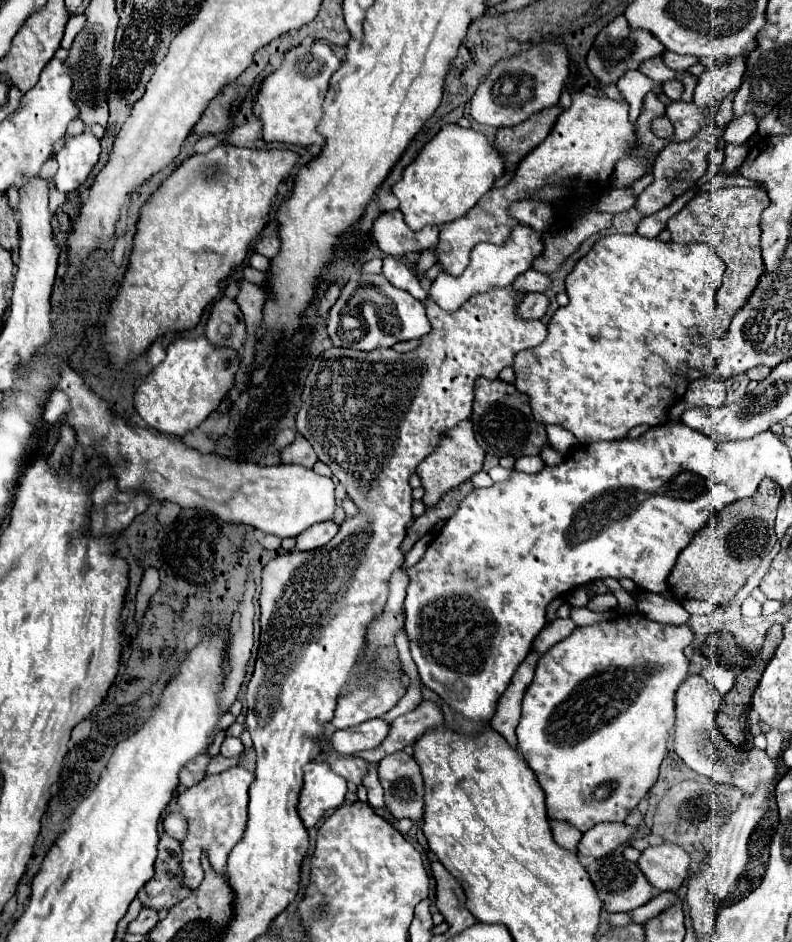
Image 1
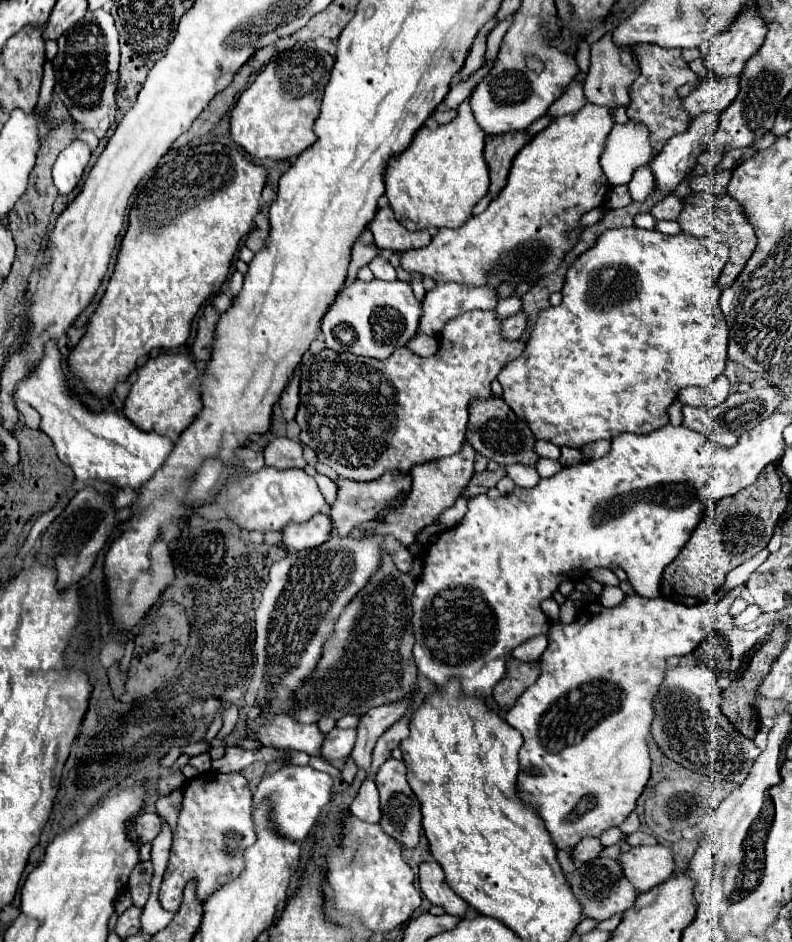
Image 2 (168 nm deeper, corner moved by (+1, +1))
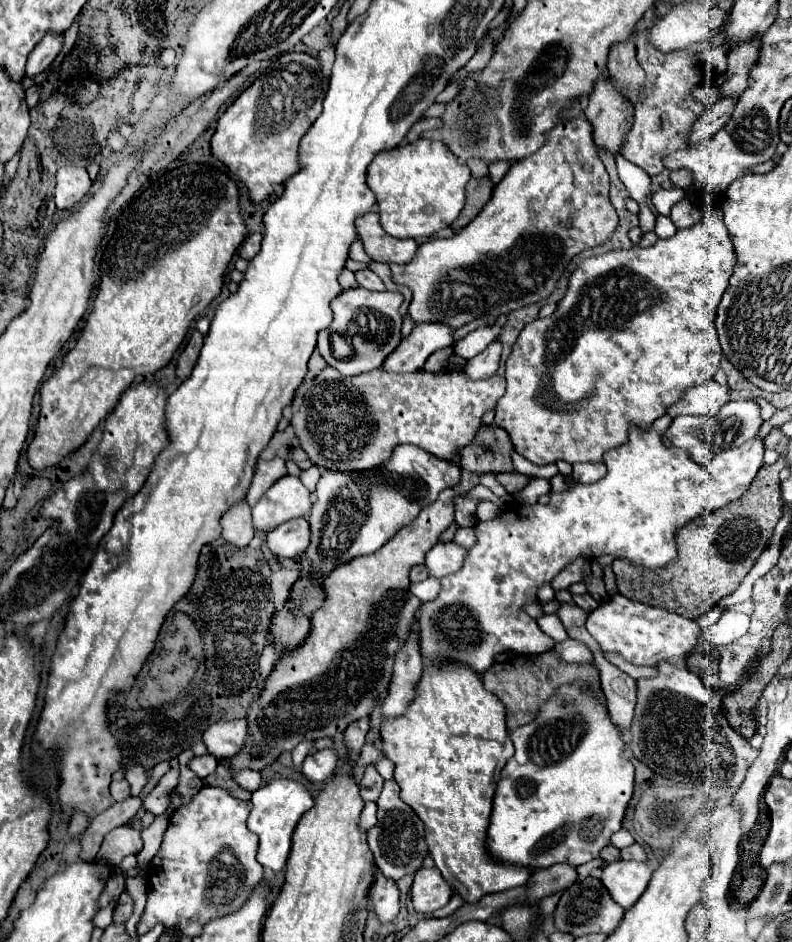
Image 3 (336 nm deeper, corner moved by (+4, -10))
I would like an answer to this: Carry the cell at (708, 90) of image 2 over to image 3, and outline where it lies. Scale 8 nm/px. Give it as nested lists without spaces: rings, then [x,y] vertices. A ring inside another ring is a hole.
[[[757,37],[747,43],[741,43],[733,51],[729,51],[729,55],[727,55],[729,67],[725,73],[725,83],[721,85],[721,99],[723,97],[733,97],[733,99],[741,97],[741,91],[745,91],[745,87],[747,87],[749,69],[757,61],[759,47],[761,45],[759,45],[759,37]]]

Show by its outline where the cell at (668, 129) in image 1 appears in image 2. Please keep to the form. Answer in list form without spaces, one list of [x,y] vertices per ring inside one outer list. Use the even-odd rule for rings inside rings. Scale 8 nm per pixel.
[[[638,44],[636,60],[640,66],[640,76],[632,84],[632,102],[626,108],[626,114],[632,122],[640,122],[650,132],[650,144],[654,156],[664,148],[664,144],[684,132],[690,124],[688,112],[682,108],[682,98],[678,96],[678,88],[686,82],[694,82],[698,76],[684,62],[680,48],[660,48],[656,44]]]

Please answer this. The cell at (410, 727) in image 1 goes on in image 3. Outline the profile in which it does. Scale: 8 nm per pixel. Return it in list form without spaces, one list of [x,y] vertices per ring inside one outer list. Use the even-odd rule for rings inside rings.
[[[373,763],[373,765],[367,765],[365,775],[363,775],[359,787],[361,787],[361,797],[363,797],[365,801],[375,801],[375,799],[379,797],[381,787],[383,787],[383,777],[377,773],[375,763]]]

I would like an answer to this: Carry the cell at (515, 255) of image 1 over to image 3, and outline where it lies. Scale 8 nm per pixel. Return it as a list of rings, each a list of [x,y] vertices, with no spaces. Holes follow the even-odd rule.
[[[417,323],[411,335],[407,335],[397,351],[385,359],[383,369],[395,373],[411,373],[423,369],[425,359],[443,347],[453,345],[453,327],[445,327],[445,323]]]

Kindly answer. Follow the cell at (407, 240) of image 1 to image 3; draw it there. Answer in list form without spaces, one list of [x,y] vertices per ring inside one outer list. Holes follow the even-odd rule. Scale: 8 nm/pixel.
[[[369,211],[357,219],[357,233],[365,245],[365,253],[379,263],[409,263],[419,245],[415,239],[395,239],[379,223],[379,215]]]

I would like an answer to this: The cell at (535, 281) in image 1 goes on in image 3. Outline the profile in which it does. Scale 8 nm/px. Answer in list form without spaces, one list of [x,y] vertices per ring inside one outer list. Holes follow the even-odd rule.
[[[497,325],[475,329],[475,331],[467,333],[463,337],[463,341],[455,343],[455,353],[461,355],[463,359],[471,359],[471,357],[479,355],[491,341],[495,341],[499,337],[499,333],[501,333],[501,327],[497,327]]]

